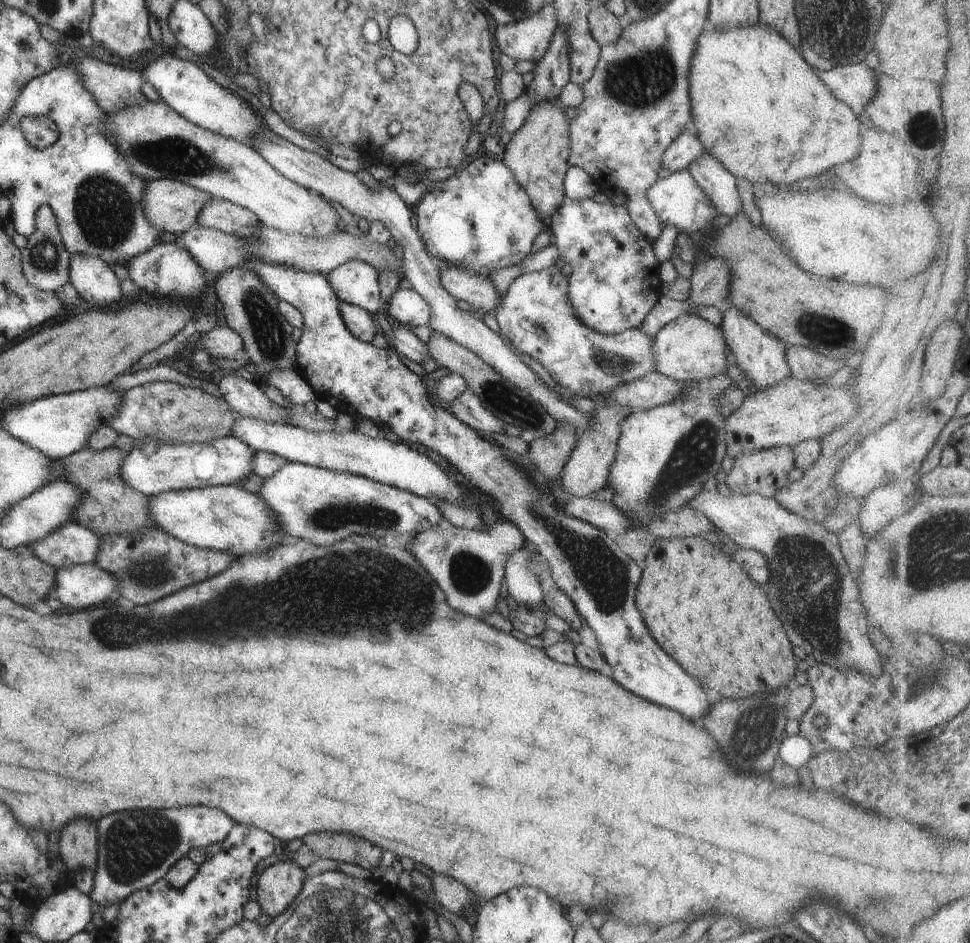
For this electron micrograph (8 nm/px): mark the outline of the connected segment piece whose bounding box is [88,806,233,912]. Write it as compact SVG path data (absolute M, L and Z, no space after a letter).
M185 806L171 810L131 810L103 816L97 834L97 854L93 885L88 893L96 912L105 905L117 905L134 890L153 884L164 876L191 848L205 848L208 844L222 842L233 820L219 808Z

